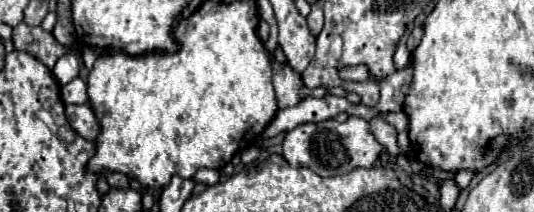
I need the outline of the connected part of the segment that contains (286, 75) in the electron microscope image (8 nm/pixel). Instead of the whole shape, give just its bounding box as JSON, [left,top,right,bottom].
[272,60,330,108]

